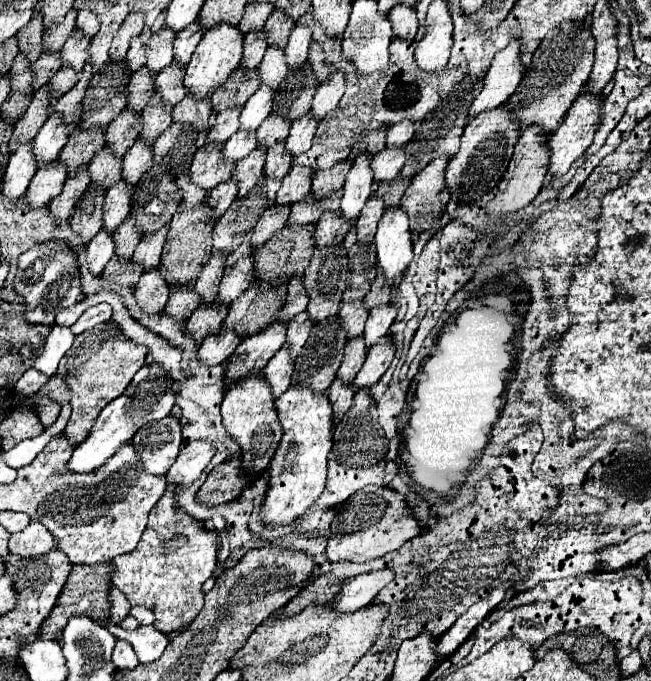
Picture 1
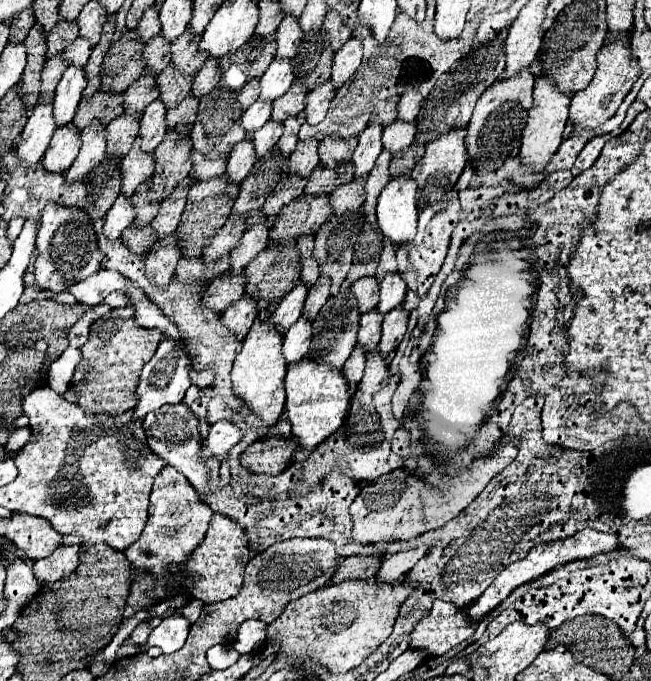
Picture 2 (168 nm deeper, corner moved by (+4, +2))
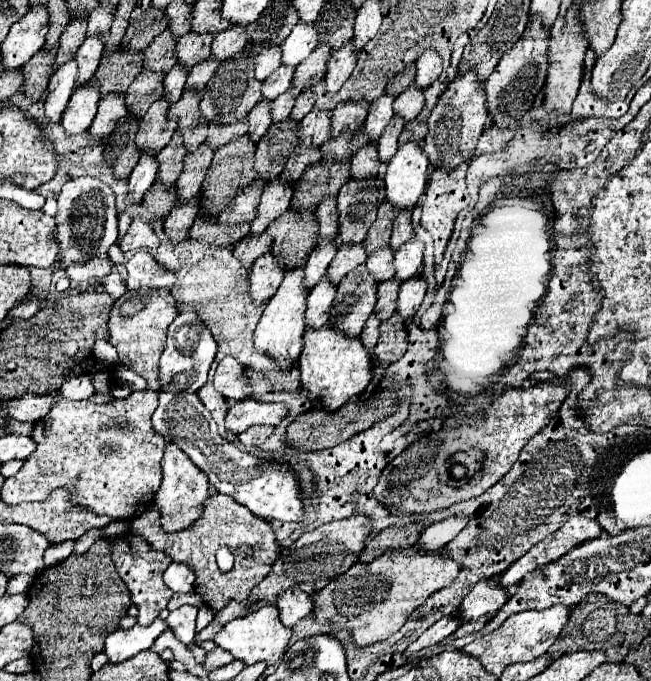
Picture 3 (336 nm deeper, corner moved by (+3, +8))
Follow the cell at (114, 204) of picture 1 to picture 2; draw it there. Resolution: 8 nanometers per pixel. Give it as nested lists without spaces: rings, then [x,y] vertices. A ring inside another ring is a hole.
[[[133,141],[127,157],[121,161],[121,197],[131,197],[135,189],[153,173],[153,153],[141,153],[139,141]]]

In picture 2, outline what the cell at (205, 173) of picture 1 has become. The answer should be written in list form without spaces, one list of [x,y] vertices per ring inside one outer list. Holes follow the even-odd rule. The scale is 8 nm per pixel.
[[[215,87],[211,93],[201,97],[201,101],[199,101],[199,115],[197,115],[195,127],[191,131],[193,149],[209,159],[229,155],[233,151],[233,147],[245,139],[245,133],[241,133],[241,127],[239,127],[239,119],[241,119],[241,109],[237,109],[235,93]]]

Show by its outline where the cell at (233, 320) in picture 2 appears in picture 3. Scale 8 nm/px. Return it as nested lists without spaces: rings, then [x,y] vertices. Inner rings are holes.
[[[270,251],[260,255],[254,261],[254,267],[250,269],[250,295],[254,295],[254,303],[270,299],[278,291],[282,277],[284,267],[276,261],[274,255]]]

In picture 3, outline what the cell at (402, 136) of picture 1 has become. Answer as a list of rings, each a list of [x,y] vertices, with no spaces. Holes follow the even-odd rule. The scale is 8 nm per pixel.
[[[426,49],[416,61],[416,83],[420,87],[428,87],[442,73],[442,57],[436,49]]]

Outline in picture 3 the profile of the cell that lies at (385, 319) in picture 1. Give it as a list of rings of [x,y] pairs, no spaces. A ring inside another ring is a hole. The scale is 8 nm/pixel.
[[[416,237],[406,241],[398,251],[396,251],[396,279],[404,281],[422,271],[422,253],[424,253],[424,243]]]

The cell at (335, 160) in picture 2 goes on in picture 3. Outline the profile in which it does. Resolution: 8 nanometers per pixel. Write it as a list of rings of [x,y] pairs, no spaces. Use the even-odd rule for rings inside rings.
[[[342,101],[340,105],[336,105],[336,109],[332,111],[332,135],[340,135],[342,131],[356,131],[364,125],[366,119],[366,111],[368,111],[368,103],[366,101]]]

